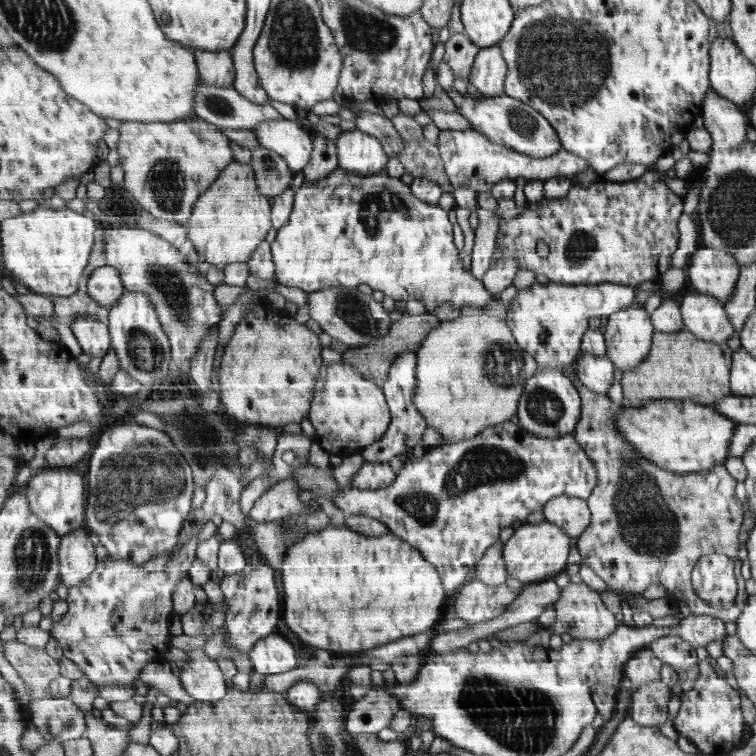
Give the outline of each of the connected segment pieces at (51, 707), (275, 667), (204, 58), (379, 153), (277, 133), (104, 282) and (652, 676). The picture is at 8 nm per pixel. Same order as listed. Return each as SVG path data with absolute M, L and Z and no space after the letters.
M47 698L29 705L32 725L49 741L78 739L85 736L85 712L70 698Z
M274 632L259 640L249 659L260 674L281 674L297 668L297 652L291 642Z
M192 49L195 53L201 73L202 82L206 86L231 88L236 82L236 68L231 51L207 51Z
M358 129L341 133L336 142L339 167L351 173L366 176L381 174L391 160L379 139Z
M298 120L266 121L251 132L255 134L261 147L281 154L283 159L289 164L289 167L294 171L293 174L303 171L310 165L312 154L314 153L314 133Z
M107 265L95 269L85 290L101 306L111 309L119 304L119 298L126 293L126 287L122 273L114 266Z
M645 648L627 662L625 676L631 679L631 682L635 685L635 690L637 690L637 688L647 683L659 681L663 663L653 649Z

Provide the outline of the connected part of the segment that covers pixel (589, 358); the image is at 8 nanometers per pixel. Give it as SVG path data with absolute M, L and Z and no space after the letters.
M581 354L576 364L579 379L595 393L607 393L615 382L615 364L608 355Z

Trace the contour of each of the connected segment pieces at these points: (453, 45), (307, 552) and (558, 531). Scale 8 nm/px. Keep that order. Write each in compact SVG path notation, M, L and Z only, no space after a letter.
M466 32L453 33L449 40L445 42L445 53L443 61L453 69L457 78L462 78L465 83L469 83L473 62L479 54L478 47Z
M330 526L325 530L315 532L315 534L310 534L291 545L279 570L282 573L284 589L282 602L283 620L292 633L295 632L295 635L299 636L303 642L307 642L309 645L313 644L313 647L317 649L333 650L333 652L343 650L343 652L351 654L355 654L355 650L357 650L357 653L359 653L359 650L377 648L377 646L383 646L383 644L389 644L389 642L397 642L397 640L405 638L405 636L415 636L415 634L427 632L427 630L438 625L446 616L445 606L447 606L448 595L443 585L439 568L428 562L426 555L410 542L391 532L387 533L387 535L371 537L349 528L342 529Z
M549 521L541 524L526 524L505 537L505 565L507 573L518 579L523 586L549 580L559 572L565 572L571 552L571 536L561 526Z

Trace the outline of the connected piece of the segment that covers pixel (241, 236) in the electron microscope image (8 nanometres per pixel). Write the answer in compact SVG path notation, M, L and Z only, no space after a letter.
M235 161L219 174L218 180L195 202L187 227L190 244L207 265L214 264L219 269L235 262L248 263L273 228L272 205L273 199L259 190L251 162L240 164Z

